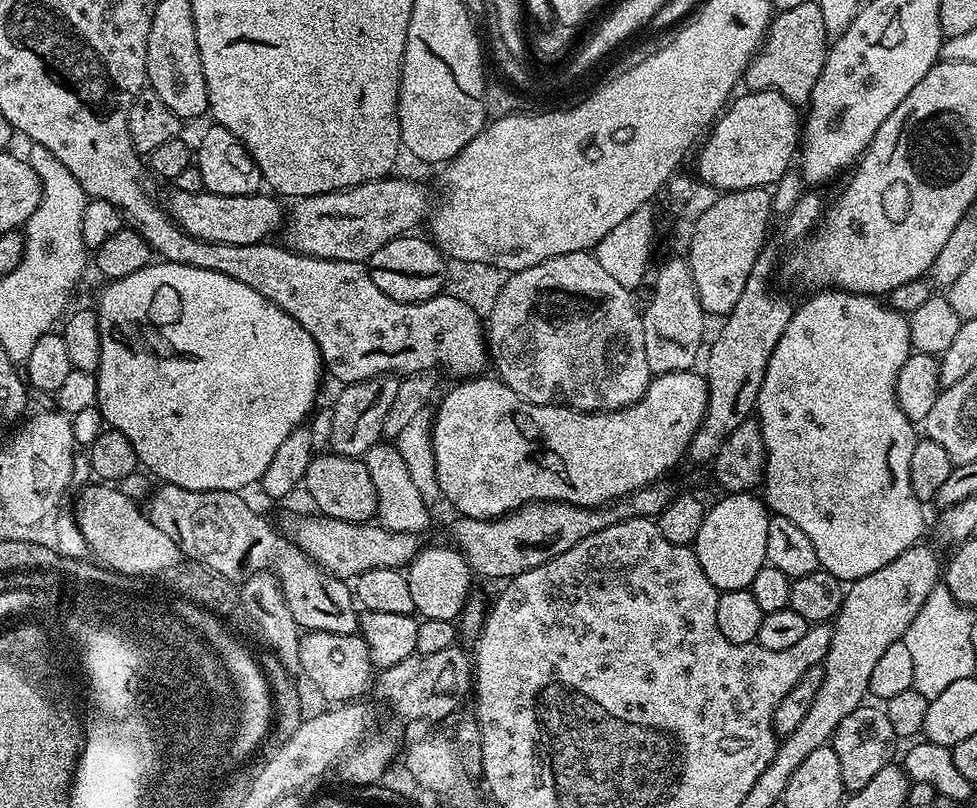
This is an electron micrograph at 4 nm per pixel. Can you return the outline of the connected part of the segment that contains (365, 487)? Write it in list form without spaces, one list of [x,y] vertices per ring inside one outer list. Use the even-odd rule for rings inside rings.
[[[335,454],[313,455],[304,475],[303,491],[308,491],[312,504],[321,516],[338,518],[342,522],[369,523],[376,516],[378,494],[363,459]],[[328,455],[328,456],[324,456]]]

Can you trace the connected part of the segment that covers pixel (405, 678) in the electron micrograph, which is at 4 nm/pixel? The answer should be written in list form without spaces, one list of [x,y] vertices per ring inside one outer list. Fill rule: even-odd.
[[[453,646],[435,654],[402,658],[402,662],[383,669],[379,673],[378,684],[379,680],[385,702],[392,704],[398,715],[408,720],[429,720],[436,724],[446,719],[463,702],[467,692],[469,695],[474,682],[474,666],[469,653],[467,656],[460,646]]]

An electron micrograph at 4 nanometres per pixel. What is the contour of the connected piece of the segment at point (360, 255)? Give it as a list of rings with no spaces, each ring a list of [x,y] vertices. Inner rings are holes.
[[[392,179],[371,180],[341,192],[299,197],[282,224],[283,247],[314,258],[367,262],[386,242],[419,229],[416,227],[430,212],[428,192],[418,181]]]

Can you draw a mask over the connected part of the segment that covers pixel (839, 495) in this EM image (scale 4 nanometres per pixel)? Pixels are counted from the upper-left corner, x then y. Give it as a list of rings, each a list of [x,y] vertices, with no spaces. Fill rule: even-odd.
[[[820,290],[812,294],[801,308],[799,305],[793,311],[778,346],[774,346],[774,354],[770,354],[766,374],[762,378],[762,390],[758,390],[754,416],[760,426],[764,448],[768,452],[768,460],[764,464],[762,499],[769,513],[790,518],[790,522],[794,522],[794,526],[798,526],[798,530],[802,530],[802,534],[814,542],[820,568],[834,574],[842,582],[866,578],[866,574],[882,570],[882,566],[894,562],[894,558],[914,547],[923,537],[920,536],[924,532],[924,512],[920,509],[923,508],[922,502],[910,486],[910,454],[914,454],[918,428],[913,420],[902,414],[896,397],[896,375],[911,351],[913,346],[905,313],[896,311],[888,302],[876,296],[863,296],[860,292]]]

